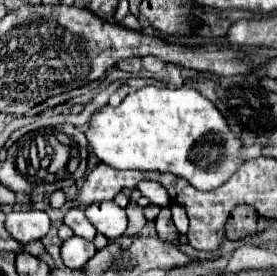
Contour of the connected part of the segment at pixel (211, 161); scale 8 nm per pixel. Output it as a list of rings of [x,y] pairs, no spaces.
[[[147,85],[139,91],[129,93],[119,107],[105,105],[99,109],[91,121],[91,129],[85,133],[89,139],[89,149],[99,157],[99,161],[109,163],[115,169],[139,169],[139,171],[159,171],[159,173],[173,173],[177,177],[183,177],[189,181],[195,189],[211,191],[223,185],[243,163],[241,157],[243,143],[233,131],[229,129],[227,119],[221,115],[221,111],[205,99],[199,91],[191,87],[155,87]]]

